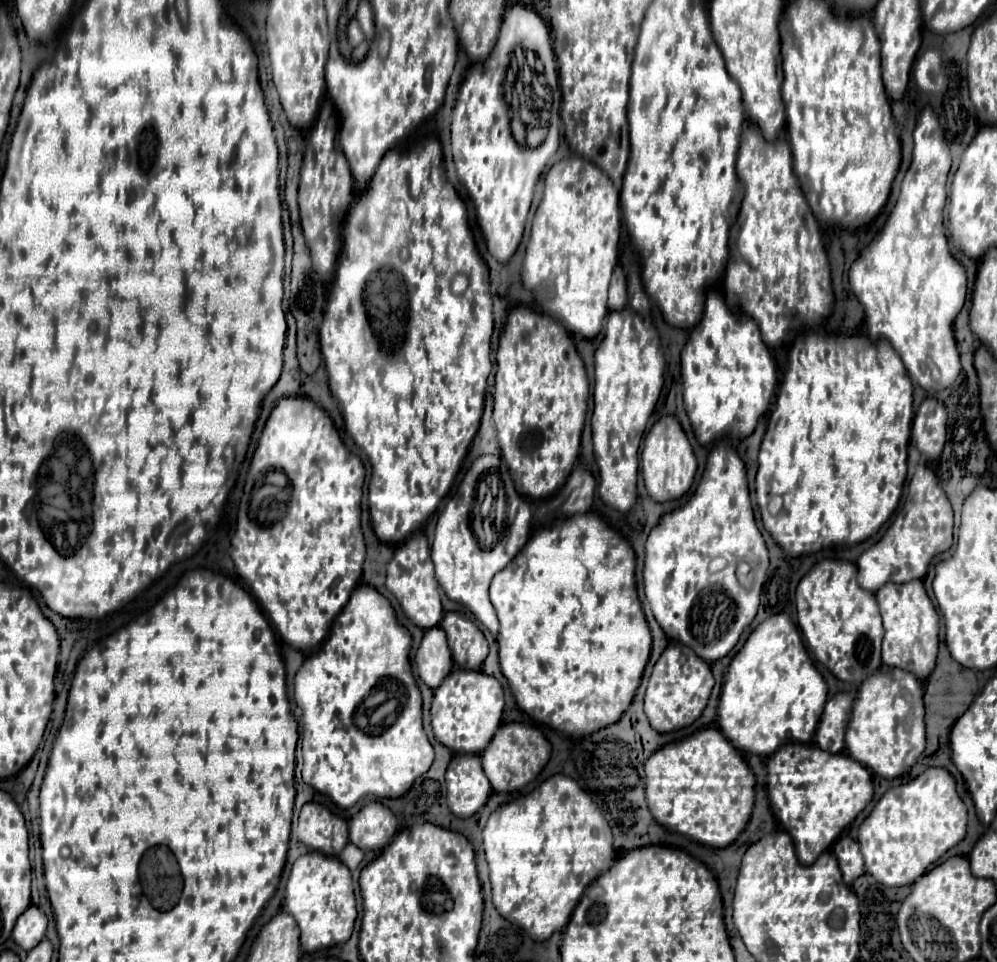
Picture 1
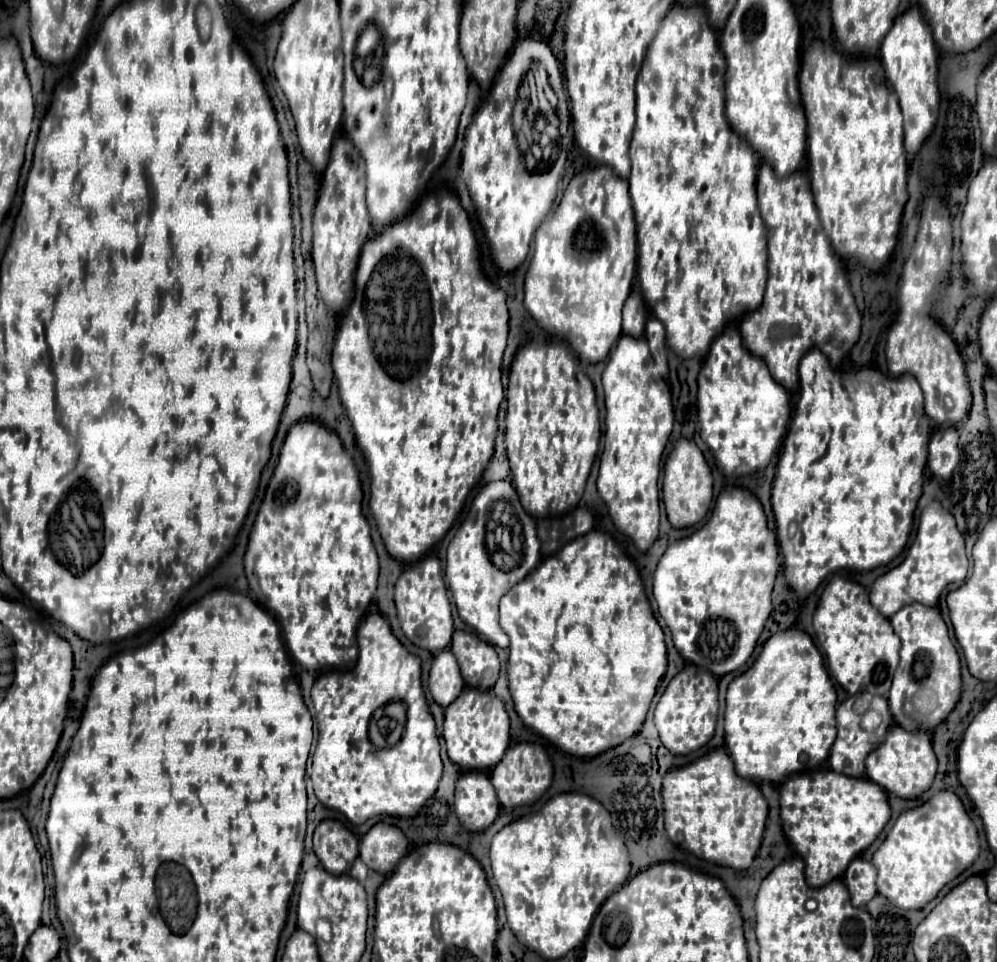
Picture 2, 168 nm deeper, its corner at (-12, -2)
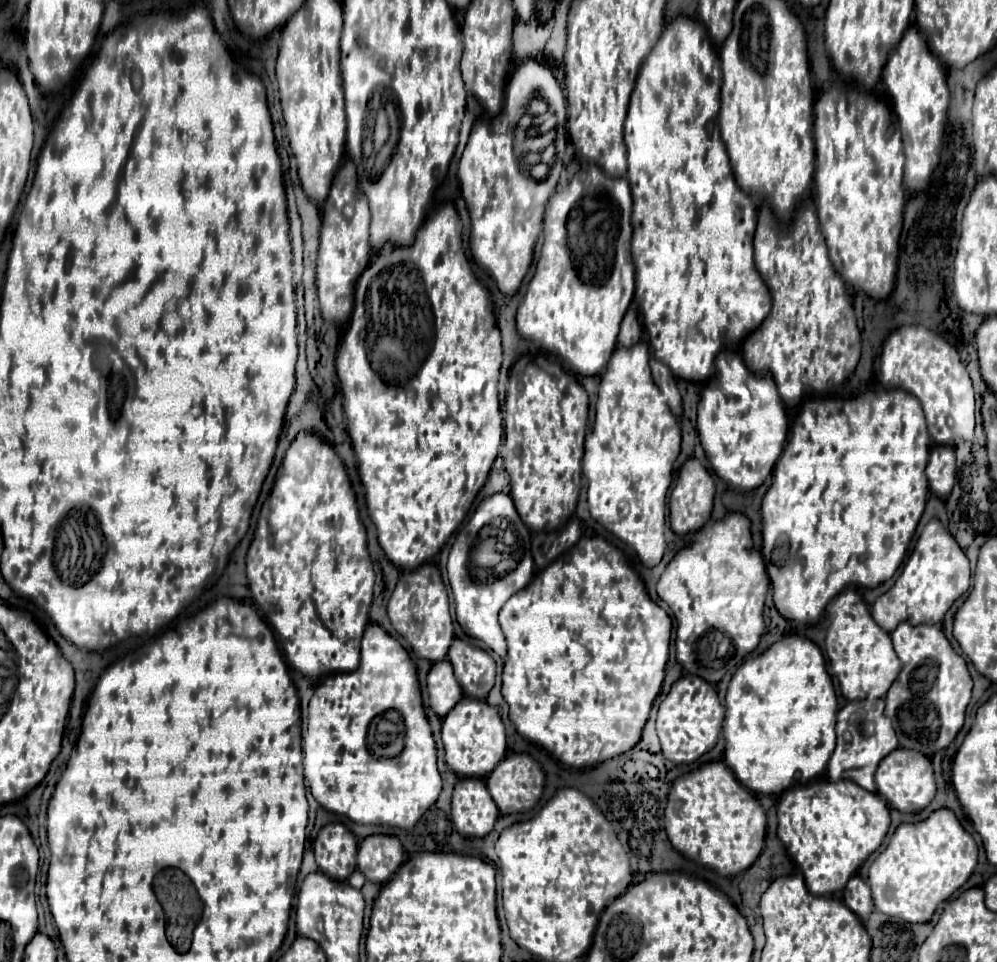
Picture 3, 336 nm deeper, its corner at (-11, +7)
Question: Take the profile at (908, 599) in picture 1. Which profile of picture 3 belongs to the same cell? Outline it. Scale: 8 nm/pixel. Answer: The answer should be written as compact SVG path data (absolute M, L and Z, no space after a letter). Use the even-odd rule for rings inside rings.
M903 620L891 632L891 638L893 648L901 660L901 670L885 696L885 714L893 722L899 746L919 750L931 758L935 752L949 746L961 730L965 708L971 700L973 680L965 660L953 650L939 624L913 626L909 620Z

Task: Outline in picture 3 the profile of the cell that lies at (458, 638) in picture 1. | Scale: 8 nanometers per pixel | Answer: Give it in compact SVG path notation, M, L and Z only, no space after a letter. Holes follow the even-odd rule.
M455 638L447 658L453 664L455 676L465 692L471 698L487 698L489 690L495 684L495 660L481 648Z

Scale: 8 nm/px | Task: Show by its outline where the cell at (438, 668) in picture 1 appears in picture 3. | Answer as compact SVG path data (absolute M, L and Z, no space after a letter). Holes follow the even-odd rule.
M439 660L439 664L431 666L427 674L427 692L431 708L439 716L445 716L463 698L463 690L455 680L455 672L449 660Z

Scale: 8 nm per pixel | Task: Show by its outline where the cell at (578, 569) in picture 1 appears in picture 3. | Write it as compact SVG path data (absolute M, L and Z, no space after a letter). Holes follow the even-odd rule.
M599 536L581 538L545 570L535 574L523 592L507 600L499 612L499 624L509 648L501 692L519 734L573 768L595 766L631 750L639 742L665 676L671 618L649 598L643 580L627 564L619 548Z

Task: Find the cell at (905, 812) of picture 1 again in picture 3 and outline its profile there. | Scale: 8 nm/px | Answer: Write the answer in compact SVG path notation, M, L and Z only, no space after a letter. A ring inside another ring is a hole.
M939 808L925 820L899 824L889 846L869 868L875 908L905 922L931 920L937 906L961 888L977 866L977 844L951 808Z

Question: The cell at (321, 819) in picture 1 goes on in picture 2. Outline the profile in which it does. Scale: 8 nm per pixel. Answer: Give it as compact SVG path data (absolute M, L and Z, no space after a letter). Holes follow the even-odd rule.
M322 821L314 831L314 853L332 875L346 875L358 857L358 839L340 823Z

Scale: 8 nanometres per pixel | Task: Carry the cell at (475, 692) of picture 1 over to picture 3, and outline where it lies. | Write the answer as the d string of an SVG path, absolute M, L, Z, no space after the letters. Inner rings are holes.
M463 696L455 708L445 716L443 722L443 746L445 746L445 760L449 768L469 778L485 778L497 762L505 756L505 726L499 716L499 710L495 706L489 706L485 700L475 700L471 696Z

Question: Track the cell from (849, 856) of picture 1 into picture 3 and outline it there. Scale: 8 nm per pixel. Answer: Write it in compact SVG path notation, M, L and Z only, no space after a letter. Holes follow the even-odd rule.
M859 874L851 876L851 880L847 882L847 886L843 890L843 900L845 900L847 908L851 908L861 920L867 920L867 916L873 910L871 888Z

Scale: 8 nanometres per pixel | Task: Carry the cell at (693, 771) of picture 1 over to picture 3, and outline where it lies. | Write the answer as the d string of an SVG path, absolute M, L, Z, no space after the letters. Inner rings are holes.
M723 760L705 762L671 784L665 808L665 830L673 848L723 876L749 868L763 848L767 818L763 806L747 792Z

